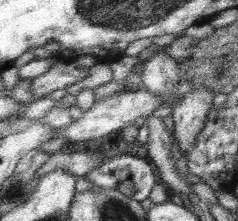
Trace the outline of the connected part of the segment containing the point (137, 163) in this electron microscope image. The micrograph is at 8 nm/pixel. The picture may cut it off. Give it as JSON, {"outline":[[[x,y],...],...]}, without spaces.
{"outline":[[[132,154],[110,157],[84,178],[94,187],[116,189],[138,201],[149,198],[159,182],[156,168],[151,161]]]}

